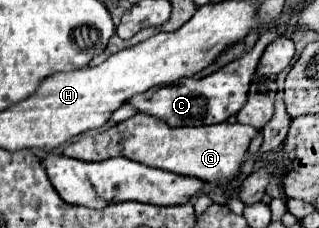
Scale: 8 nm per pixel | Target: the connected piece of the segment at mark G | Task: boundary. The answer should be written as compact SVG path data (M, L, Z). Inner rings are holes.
M137 113L127 121L121 121L113 131L103 131L97 135L87 135L65 147L65 155L81 161L103 161L111 155L125 155L137 163L171 171L177 175L197 177L205 183L215 183L219 187L229 185L241 171L241 163L247 155L251 139L259 131L241 123L217 123L205 127L167 127L161 119ZM125 125L125 127L123 127ZM121 131L125 137L117 147L111 147L111 133Z

